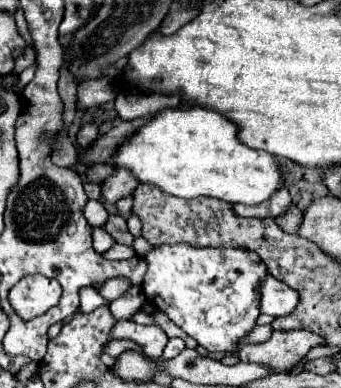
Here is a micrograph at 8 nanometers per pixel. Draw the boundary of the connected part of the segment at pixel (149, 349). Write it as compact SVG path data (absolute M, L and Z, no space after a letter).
M119 320L115 330L111 332L111 336L113 338L129 338L129 340L137 342L143 348L145 356L149 356L149 358L159 358L169 340L159 326L139 326L129 320Z

